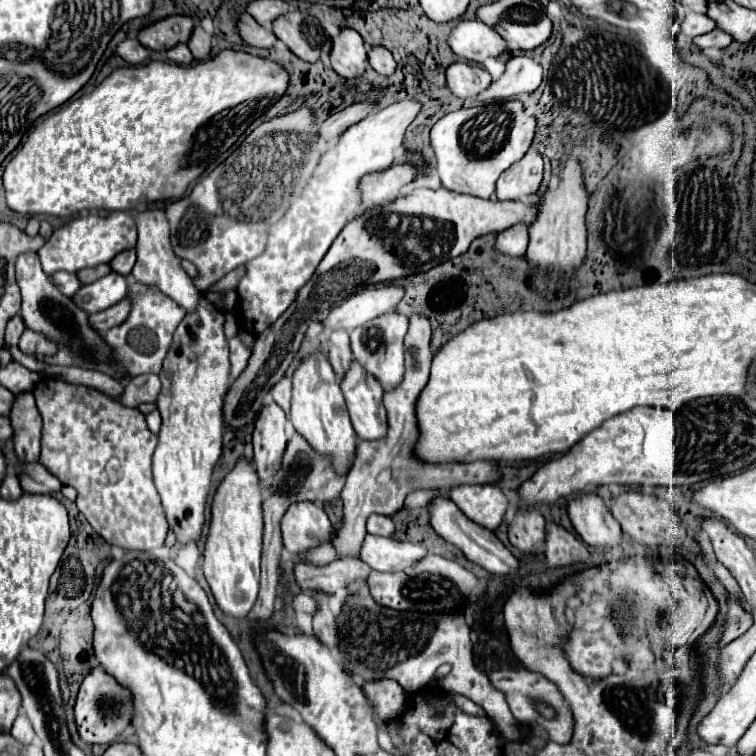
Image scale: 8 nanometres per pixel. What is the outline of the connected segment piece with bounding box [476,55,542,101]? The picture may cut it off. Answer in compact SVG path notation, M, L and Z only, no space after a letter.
M512 57L506 63L506 71L500 79L492 81L488 89L484 89L476 99L506 99L506 97L516 97L520 93L532 93L538 89L542 81L542 67L530 57Z

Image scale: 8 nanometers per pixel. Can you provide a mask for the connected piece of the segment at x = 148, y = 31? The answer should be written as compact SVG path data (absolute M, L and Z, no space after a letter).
M172 15L160 19L138 33L138 41L154 51L168 51L178 43L186 43L192 35L194 23L190 17Z

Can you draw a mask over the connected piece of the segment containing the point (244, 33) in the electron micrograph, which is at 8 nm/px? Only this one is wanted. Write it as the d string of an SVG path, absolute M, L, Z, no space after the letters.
M240 13L236 27L238 27L238 35L242 37L242 41L246 45L252 45L252 47L272 47L276 43L276 35L270 29L258 25L254 21L254 17L250 17L248 13Z

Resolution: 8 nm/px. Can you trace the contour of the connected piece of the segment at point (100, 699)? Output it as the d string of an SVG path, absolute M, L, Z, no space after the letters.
M96 667L80 683L80 691L74 705L74 719L82 741L100 743L100 745L112 743L124 729L130 729L130 719L132 719L130 691L120 687L114 677L110 677L100 667Z

